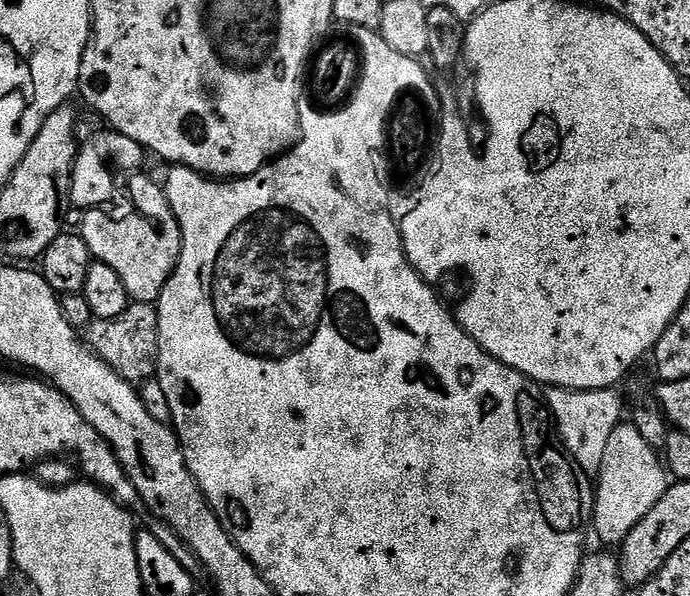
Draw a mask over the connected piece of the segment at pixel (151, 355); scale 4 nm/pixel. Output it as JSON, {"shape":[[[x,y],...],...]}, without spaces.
{"shape":[[[132,302],[122,314],[118,314],[118,318],[93,319],[86,329],[86,340],[97,356],[133,385],[139,386],[145,380],[151,380],[156,376],[156,355],[158,354],[156,304]]]}

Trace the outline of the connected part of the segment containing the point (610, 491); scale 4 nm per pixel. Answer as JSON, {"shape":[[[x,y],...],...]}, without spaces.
{"shape":[[[622,422],[610,434],[610,442],[606,445],[606,458],[602,458],[602,466],[598,473],[598,481],[594,488],[592,505],[592,523],[594,536],[601,540],[601,545],[619,546],[650,510],[654,510],[657,502],[664,497],[664,491],[670,487],[670,476],[658,455],[657,449],[651,448],[638,434],[631,422]]]}

